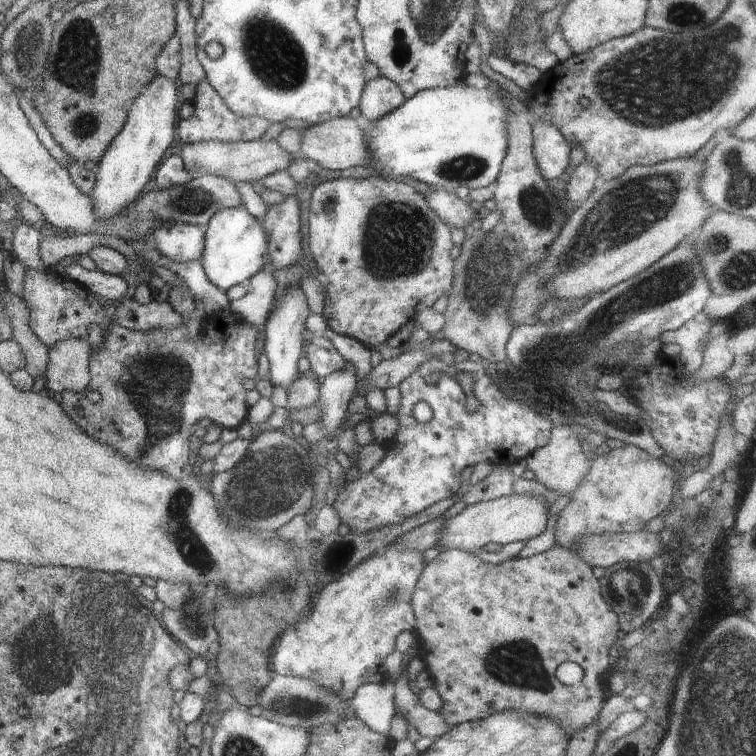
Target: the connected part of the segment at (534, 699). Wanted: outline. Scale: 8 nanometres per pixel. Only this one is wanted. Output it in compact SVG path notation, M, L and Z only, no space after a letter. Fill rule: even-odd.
M555 545L542 554L528 556L528 558L513 557L501 564L488 564L482 561L479 555L462 552L462 550L444 550L424 568L418 584L416 584L416 590L412 594L412 607L416 618L414 630L416 630L416 636L420 641L419 656L433 682L433 688L442 700L442 707L438 712L448 725L454 727L461 723L486 719L501 711L514 710L543 715L556 720L570 736L574 731L581 731L582 728L598 720L600 711L605 704L604 696L606 696L606 688L608 688L608 676L610 677L608 671L612 670L614 664L614 661L609 657L609 649L619 642L619 618L609 602L606 602L605 596L601 595L599 580L595 578L593 569L572 550ZM567 661L578 664L584 671L584 678L578 685L565 686L556 678L558 666Z

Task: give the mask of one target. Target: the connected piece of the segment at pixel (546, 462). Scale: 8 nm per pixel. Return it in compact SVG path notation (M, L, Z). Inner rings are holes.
M554 425L548 442L526 458L527 470L534 472L535 480L542 482L549 490L570 497L590 470L590 460L586 457L585 447L584 439L579 436L577 427Z

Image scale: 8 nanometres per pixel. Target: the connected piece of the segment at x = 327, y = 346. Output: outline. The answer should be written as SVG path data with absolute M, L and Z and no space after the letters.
M309 335L304 345L304 356L310 361L309 375L319 381L336 370L344 369L347 364L325 335Z

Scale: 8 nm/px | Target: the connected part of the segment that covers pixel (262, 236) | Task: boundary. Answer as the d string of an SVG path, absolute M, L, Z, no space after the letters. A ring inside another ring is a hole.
M243 207L220 208L218 212L214 212L205 232L204 243L204 252L200 258L204 272L208 281L224 292L260 272L267 263L270 248L270 240L264 232L262 221L258 222Z

